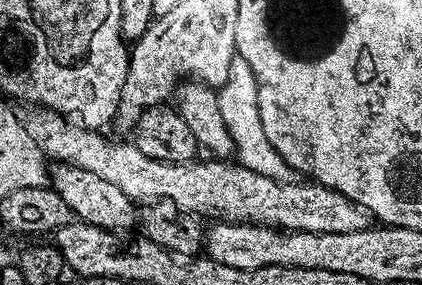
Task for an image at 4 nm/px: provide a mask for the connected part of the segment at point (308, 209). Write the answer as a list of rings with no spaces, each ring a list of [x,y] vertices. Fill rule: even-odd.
[[[39,104],[27,107],[29,110],[22,114],[22,121],[26,132],[30,132],[30,140],[49,159],[71,164],[80,168],[86,168],[94,172],[96,176],[102,176],[102,180],[110,180],[114,188],[122,188],[126,196],[133,200],[148,198],[147,200],[167,200],[174,203],[182,212],[192,216],[200,214],[216,214],[217,219],[231,220],[233,222],[248,221],[252,224],[267,224],[273,228],[280,227],[285,231],[301,230],[302,232],[362,232],[373,225],[374,219],[365,206],[359,206],[354,200],[342,196],[336,190],[328,186],[321,186],[312,180],[304,182],[292,182],[293,180],[281,180],[262,176],[258,172],[246,169],[245,166],[233,164],[228,160],[210,160],[212,162],[163,162],[146,156],[139,145],[128,142],[111,142],[110,139],[96,128],[81,126],[75,121],[69,120],[65,115],[56,110]]]

